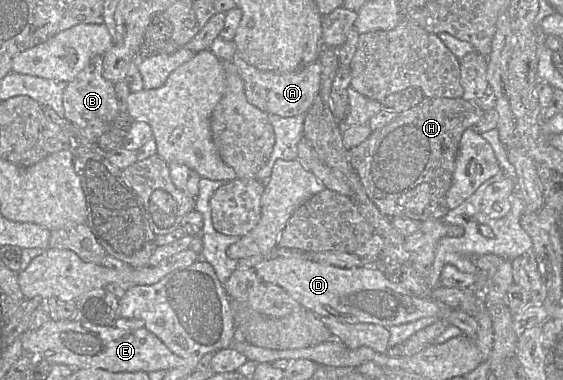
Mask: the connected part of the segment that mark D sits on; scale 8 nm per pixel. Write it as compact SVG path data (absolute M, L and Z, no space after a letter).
M298 252L292 254L292 256L266 259L255 266L254 270L263 281L282 287L302 307L312 311L319 317L326 317L348 324L372 323L386 328L424 317L438 317L448 319L450 324L458 327L462 334L468 338L474 339L478 330L478 322L470 314L460 309L450 308L432 298L415 296L398 284L390 281L383 272L374 266L340 268L309 260L304 256L303 252Z

